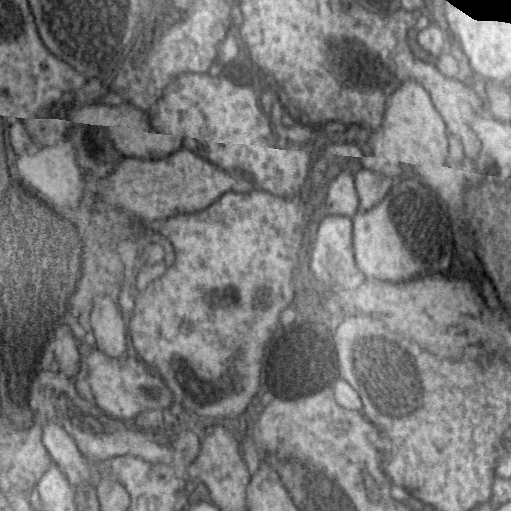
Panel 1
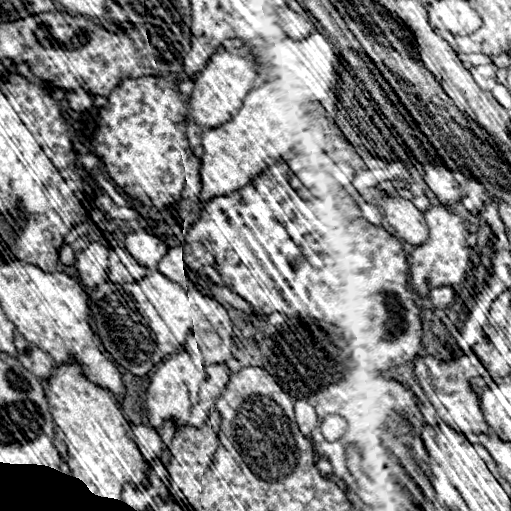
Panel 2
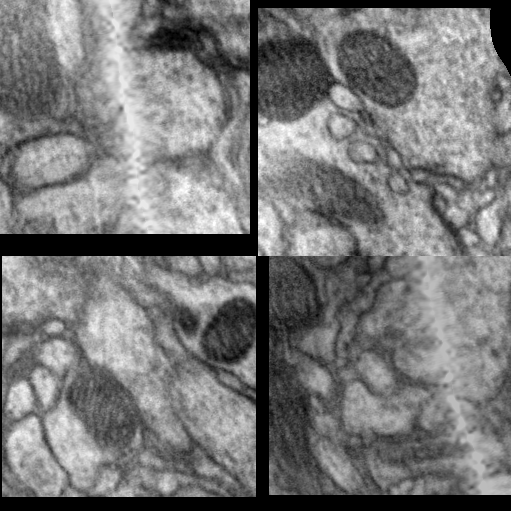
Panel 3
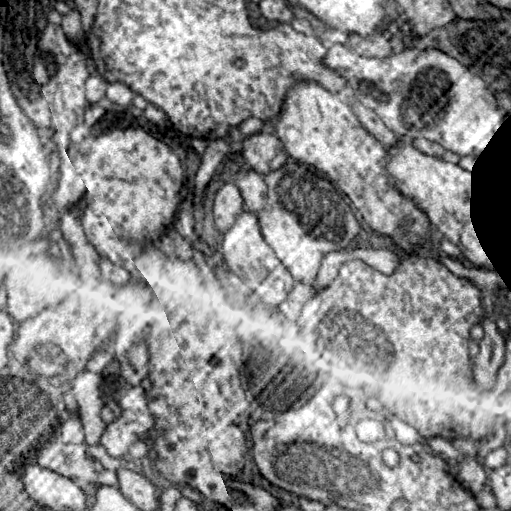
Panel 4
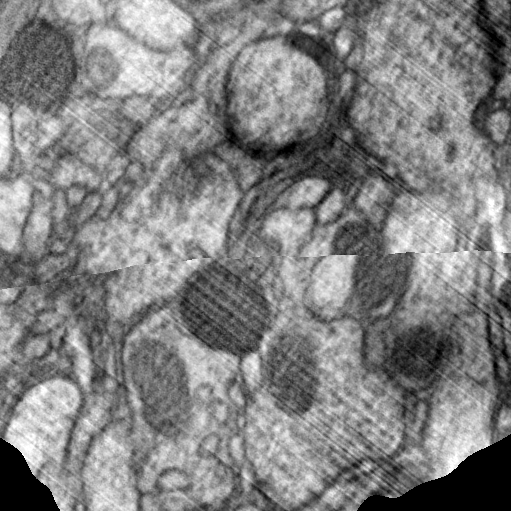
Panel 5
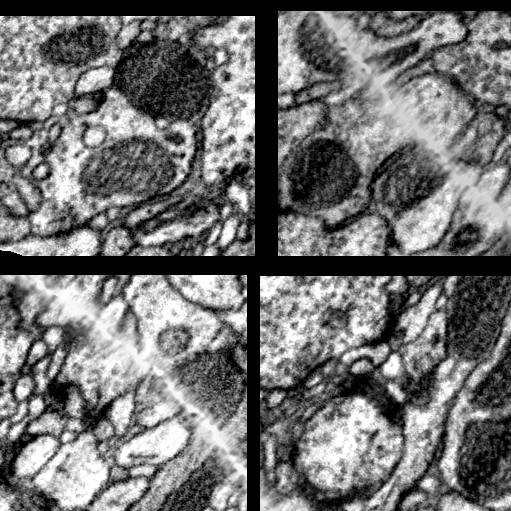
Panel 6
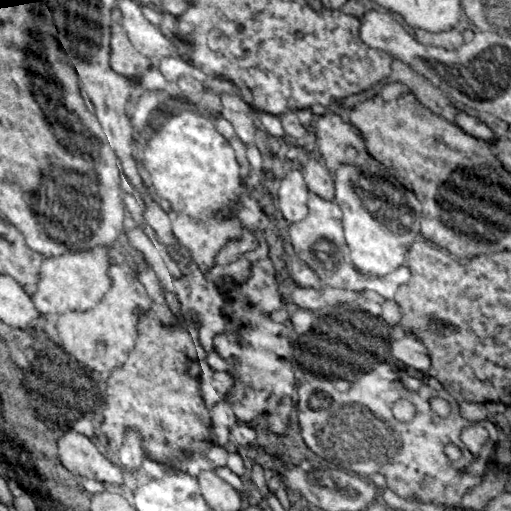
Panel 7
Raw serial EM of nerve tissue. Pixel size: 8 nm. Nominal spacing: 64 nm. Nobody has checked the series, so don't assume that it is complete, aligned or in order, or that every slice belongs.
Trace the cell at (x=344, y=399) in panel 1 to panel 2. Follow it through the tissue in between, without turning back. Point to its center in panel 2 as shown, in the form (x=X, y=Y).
(x=305, y=416)

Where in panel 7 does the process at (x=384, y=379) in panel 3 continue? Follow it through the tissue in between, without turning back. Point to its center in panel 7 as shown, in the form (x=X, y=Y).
(x=223, y=499)

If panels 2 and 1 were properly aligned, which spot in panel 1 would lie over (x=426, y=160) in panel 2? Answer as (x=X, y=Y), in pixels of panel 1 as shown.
(x=52, y=317)

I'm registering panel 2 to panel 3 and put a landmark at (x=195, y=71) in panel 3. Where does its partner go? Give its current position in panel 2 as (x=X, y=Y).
(x=110, y=158)

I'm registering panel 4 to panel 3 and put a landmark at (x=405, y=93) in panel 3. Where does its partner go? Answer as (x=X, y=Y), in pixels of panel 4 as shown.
(x=384, y=366)

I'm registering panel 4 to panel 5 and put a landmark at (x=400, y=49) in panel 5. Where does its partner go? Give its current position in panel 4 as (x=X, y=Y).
(x=157, y=51)

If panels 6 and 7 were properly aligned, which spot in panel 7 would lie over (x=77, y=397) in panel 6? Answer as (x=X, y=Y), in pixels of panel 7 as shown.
(x=177, y=425)

